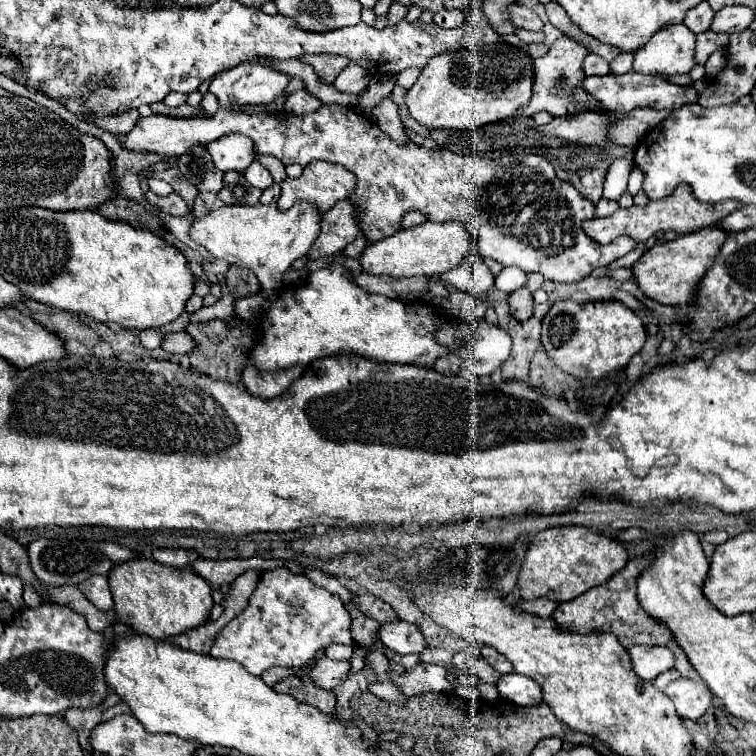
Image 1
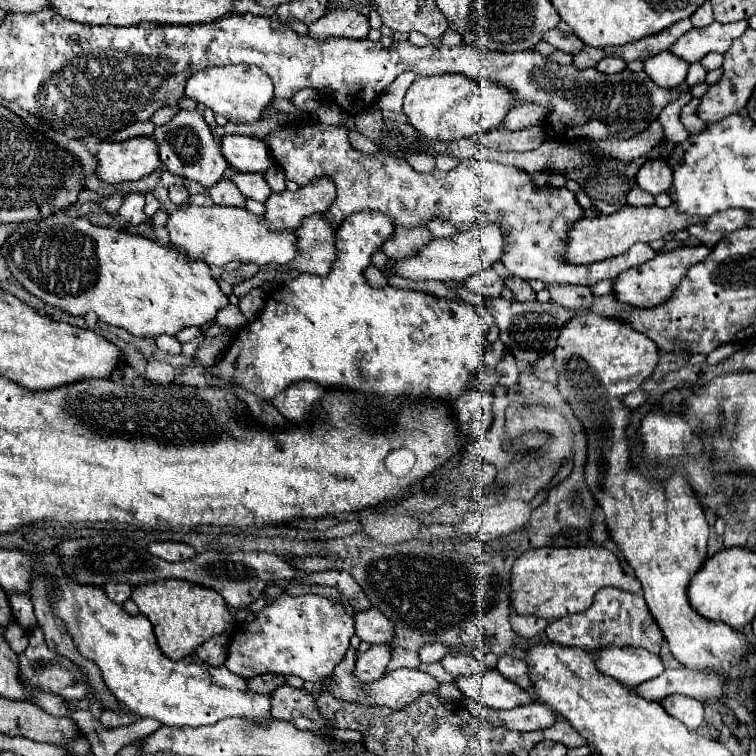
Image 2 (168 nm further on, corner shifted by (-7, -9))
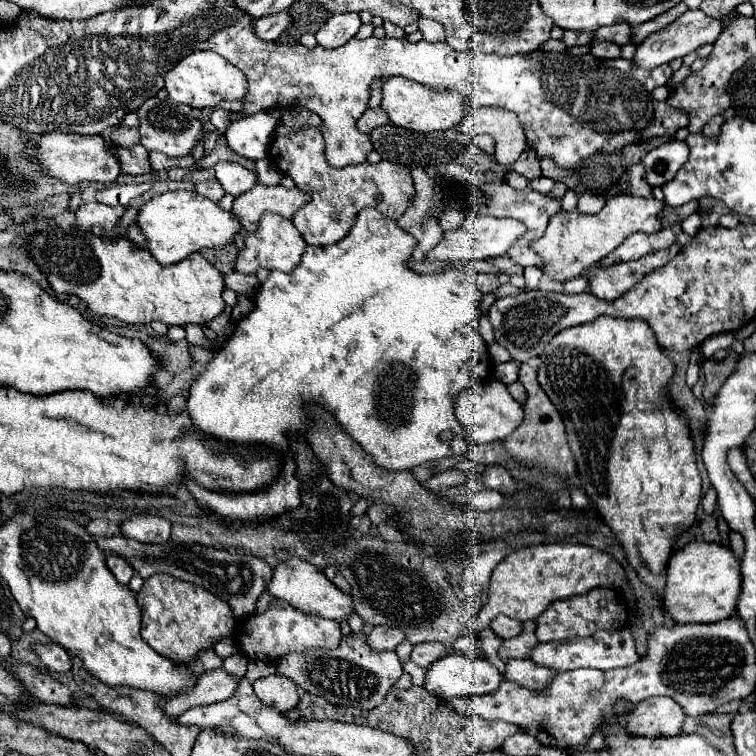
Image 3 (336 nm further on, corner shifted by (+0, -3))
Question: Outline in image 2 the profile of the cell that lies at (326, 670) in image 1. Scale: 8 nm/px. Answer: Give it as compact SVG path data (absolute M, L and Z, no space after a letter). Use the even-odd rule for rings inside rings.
M372 645L364 655L358 655L354 677L360 683L372 683L384 675L384 669L390 661L390 647L386 645Z

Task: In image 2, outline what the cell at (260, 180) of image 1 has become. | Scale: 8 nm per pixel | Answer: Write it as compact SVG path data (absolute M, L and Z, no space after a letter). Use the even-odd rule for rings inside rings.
M236 173L232 177L232 181L236 183L236 187L248 197L248 199L256 199L256 201L266 201L272 193L270 185L266 183L264 173L252 173L252 175L244 175L244 173Z

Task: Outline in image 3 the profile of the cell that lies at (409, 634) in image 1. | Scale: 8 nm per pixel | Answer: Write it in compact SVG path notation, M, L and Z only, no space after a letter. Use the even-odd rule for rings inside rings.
M291 557L291 559L279 563L279 565L273 569L273 579L271 579L271 583L269 583L269 593L275 595L277 599L287 601L287 603L293 605L295 609L301 609L303 613L319 615L319 617L325 617L325 619L341 621L341 619L347 619L349 613L353 613L349 595L345 595L343 591L339 591L339 589L323 575L321 569L317 569L315 565L311 565L311 563L307 563L307 561L299 559L299 557Z

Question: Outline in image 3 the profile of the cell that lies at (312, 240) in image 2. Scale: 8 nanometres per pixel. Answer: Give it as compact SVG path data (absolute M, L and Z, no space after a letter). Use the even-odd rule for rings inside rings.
M265 213L257 223L257 231L245 235L245 247L237 255L235 271L245 273L245 275L255 273L257 267L265 267L265 269L271 269L271 271L273 269L293 271L295 265L301 261L301 253L305 251L305 245L307 243L303 241L301 233L291 223L291 219L279 217L275 213Z

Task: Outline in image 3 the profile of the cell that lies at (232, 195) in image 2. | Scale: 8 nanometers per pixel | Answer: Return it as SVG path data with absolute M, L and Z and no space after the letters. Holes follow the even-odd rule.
M209 179L209 181L197 183L195 185L195 191L201 193L201 195L205 195L205 197L209 197L211 201L219 201L225 195L225 191L221 189L221 185L219 185L217 179Z

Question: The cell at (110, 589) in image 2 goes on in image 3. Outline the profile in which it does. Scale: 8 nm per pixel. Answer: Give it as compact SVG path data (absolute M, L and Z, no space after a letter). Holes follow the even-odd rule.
M109 555L107 557L107 565L109 565L111 573L117 577L117 581L123 583L123 585L127 585L129 579L133 577L133 573L135 573L133 567L123 557L117 557L117 555Z

